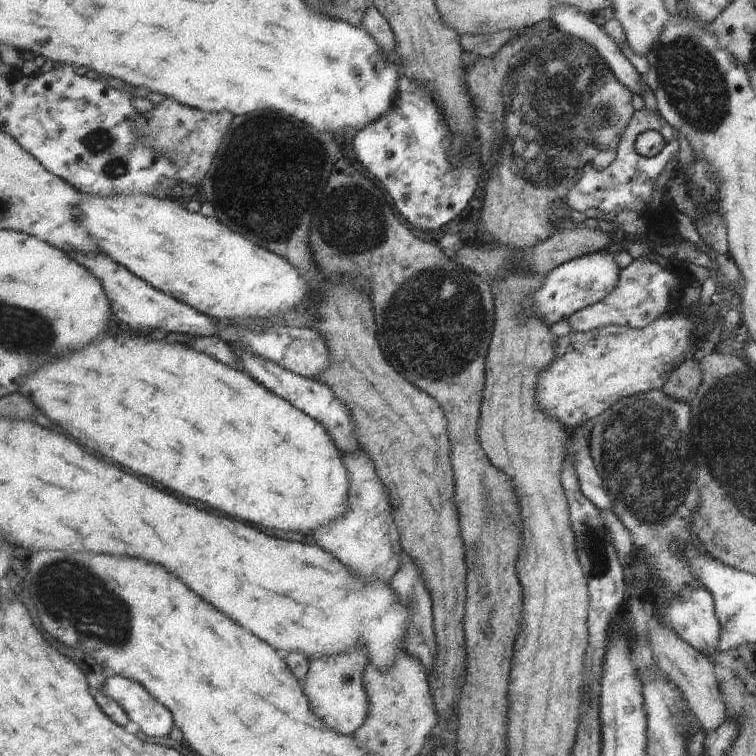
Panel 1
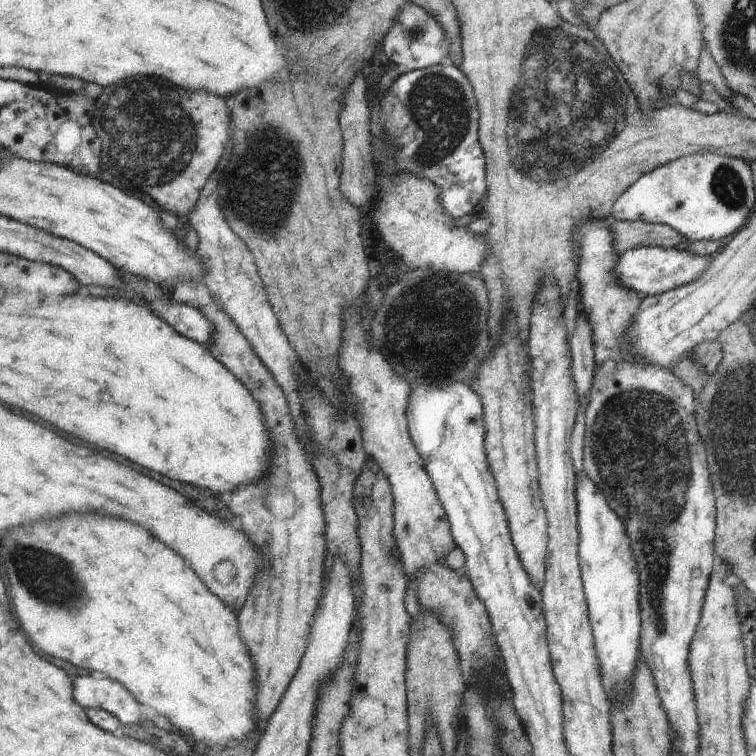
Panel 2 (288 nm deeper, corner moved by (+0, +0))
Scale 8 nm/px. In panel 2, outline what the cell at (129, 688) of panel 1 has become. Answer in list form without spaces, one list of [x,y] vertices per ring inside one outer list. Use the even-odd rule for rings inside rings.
[[[83,672],[75,678],[75,700],[85,708],[103,708],[129,726],[141,724],[143,712],[147,712],[123,682],[97,674]]]

